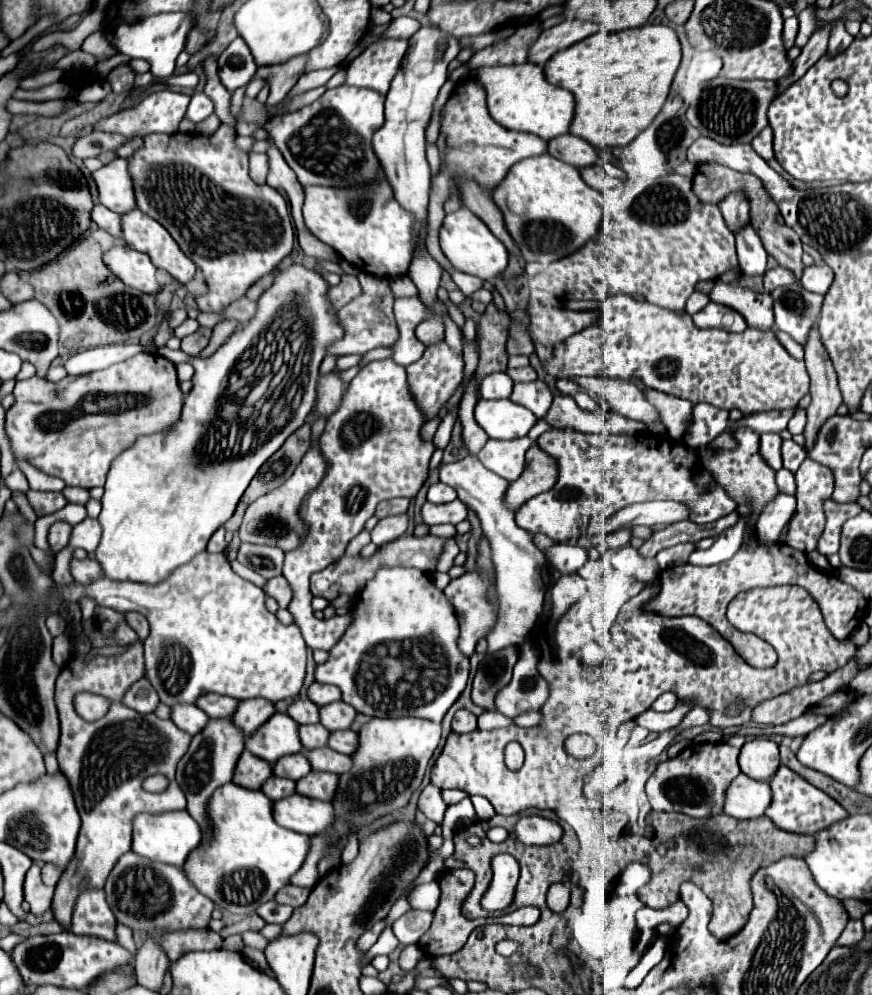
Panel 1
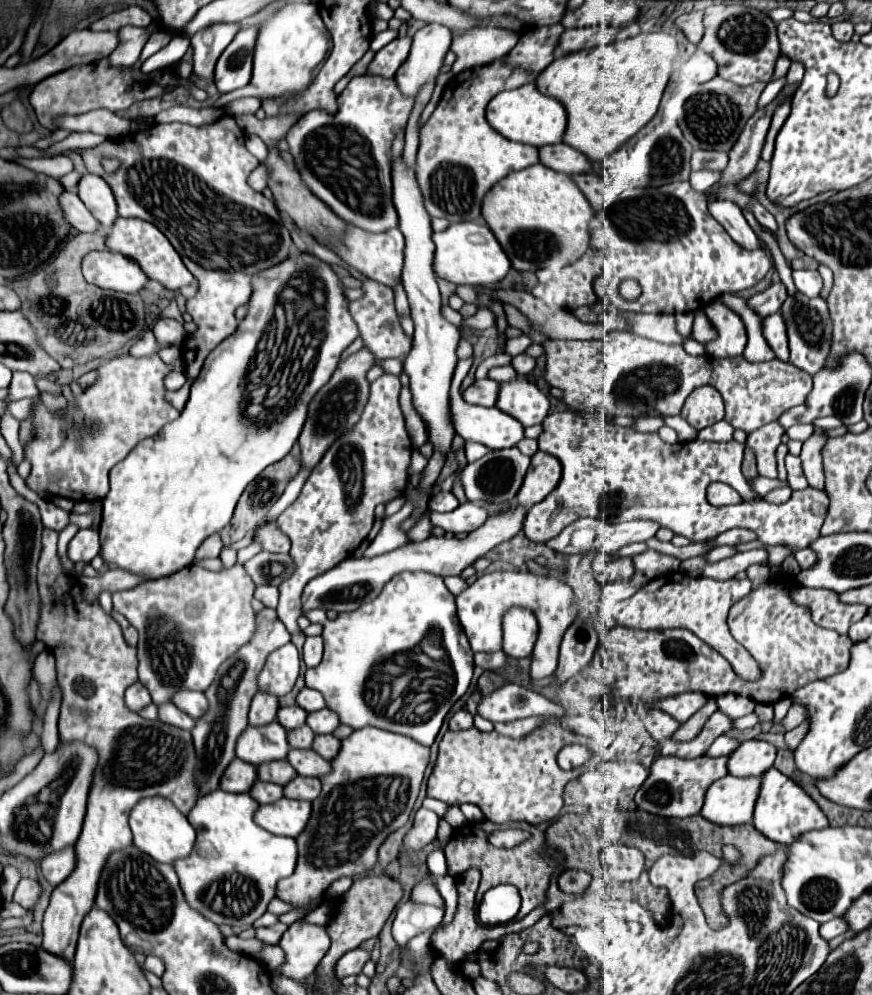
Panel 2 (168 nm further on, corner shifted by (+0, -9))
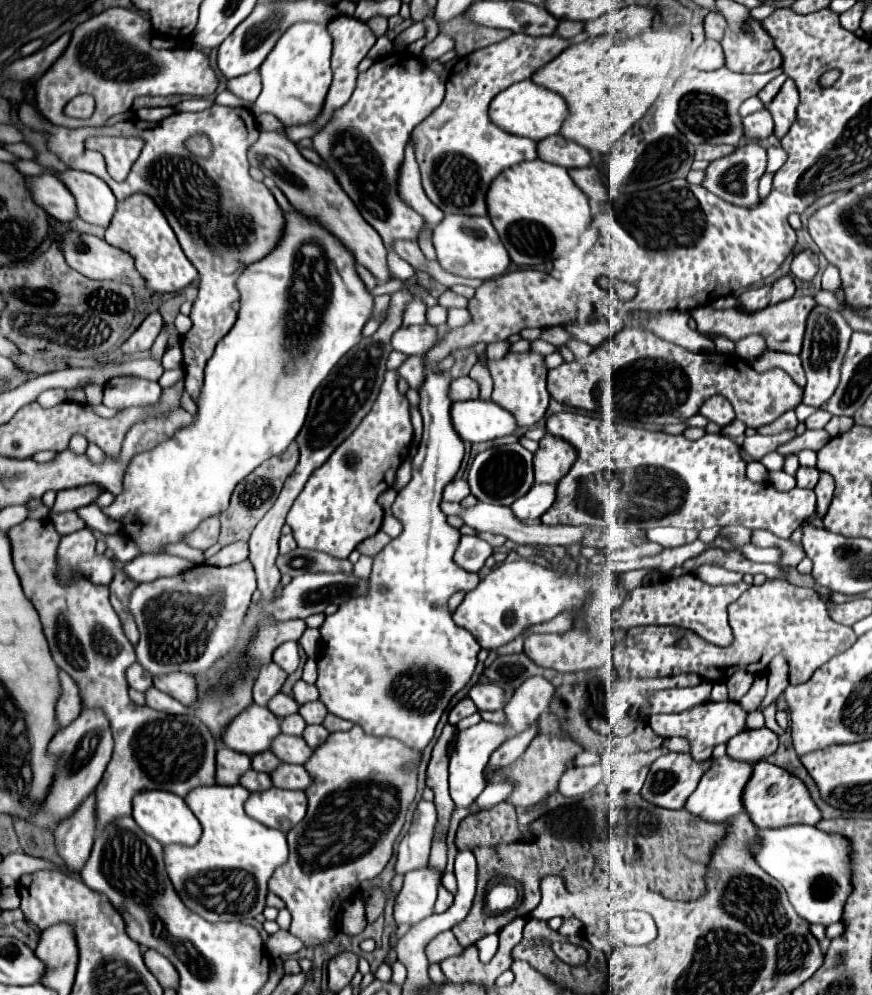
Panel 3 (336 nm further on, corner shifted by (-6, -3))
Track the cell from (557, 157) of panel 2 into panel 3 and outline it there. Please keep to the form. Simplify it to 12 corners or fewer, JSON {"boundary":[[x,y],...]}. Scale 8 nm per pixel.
{"boundary":[[564,136],[538,142],[538,158],[564,168],[590,166],[584,146]]}

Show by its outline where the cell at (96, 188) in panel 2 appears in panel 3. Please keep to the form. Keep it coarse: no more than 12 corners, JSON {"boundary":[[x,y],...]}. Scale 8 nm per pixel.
{"boundary":[[80,170],[60,178],[76,194],[80,220],[106,228],[116,196],[102,178]]}

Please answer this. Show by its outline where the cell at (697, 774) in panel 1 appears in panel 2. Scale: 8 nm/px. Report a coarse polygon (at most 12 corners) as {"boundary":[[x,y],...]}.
{"boundary":[[660,756],[636,792],[640,810],[700,814],[726,756]]}

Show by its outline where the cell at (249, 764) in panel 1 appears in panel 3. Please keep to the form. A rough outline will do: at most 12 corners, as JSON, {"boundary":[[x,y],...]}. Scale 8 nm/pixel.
{"boundary":[[230,748],[216,756],[216,782],[234,786],[252,758]]}

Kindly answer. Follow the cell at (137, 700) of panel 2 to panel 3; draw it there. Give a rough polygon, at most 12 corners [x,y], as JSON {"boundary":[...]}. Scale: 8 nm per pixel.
{"boundary":[[140,664],[128,668],[128,684],[138,692],[150,690],[152,676]]}

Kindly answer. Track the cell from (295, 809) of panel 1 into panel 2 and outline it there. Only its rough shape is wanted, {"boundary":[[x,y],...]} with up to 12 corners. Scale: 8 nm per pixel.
{"boundary":[[280,798],[262,804],[254,822],[296,838],[310,818],[310,802]]}

